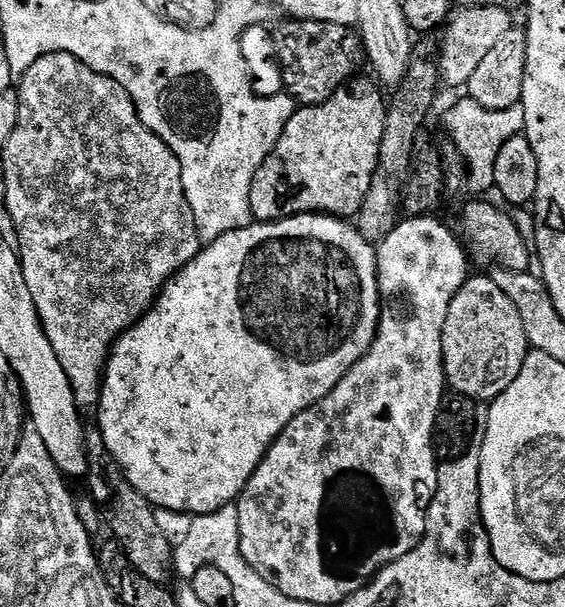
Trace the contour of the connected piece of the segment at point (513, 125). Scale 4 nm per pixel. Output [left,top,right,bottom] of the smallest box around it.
[444,96,525,196]

